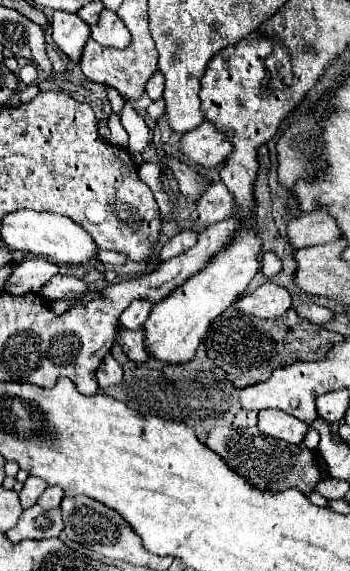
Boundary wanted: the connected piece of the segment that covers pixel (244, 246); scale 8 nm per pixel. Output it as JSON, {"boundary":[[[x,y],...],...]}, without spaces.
{"boundary":[[[242,224],[242,230],[236,234],[234,242],[224,252],[216,254],[210,266],[206,266],[206,270],[198,272],[194,278],[184,282],[162,302],[154,304],[144,324],[148,352],[154,358],[174,364],[174,362],[188,362],[194,356],[212,320],[218,318],[256,276],[260,268],[260,262],[258,262],[260,244],[262,242],[256,236],[256,232],[248,224]]]}

